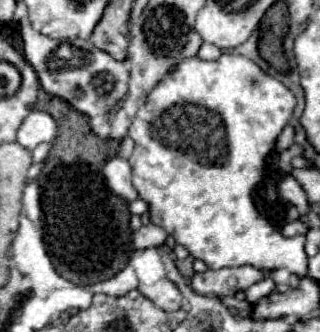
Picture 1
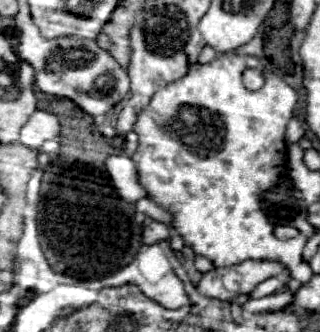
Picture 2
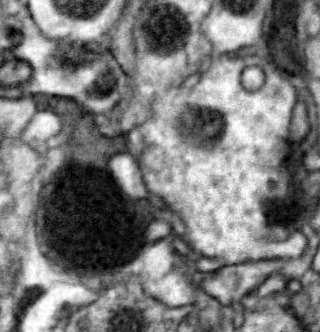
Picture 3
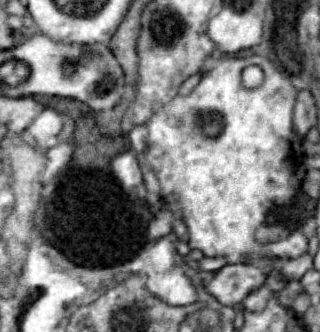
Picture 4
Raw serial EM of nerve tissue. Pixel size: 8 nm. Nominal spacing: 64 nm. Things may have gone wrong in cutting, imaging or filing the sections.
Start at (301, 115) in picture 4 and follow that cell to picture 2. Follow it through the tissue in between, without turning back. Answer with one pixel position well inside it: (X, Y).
(296, 131)

